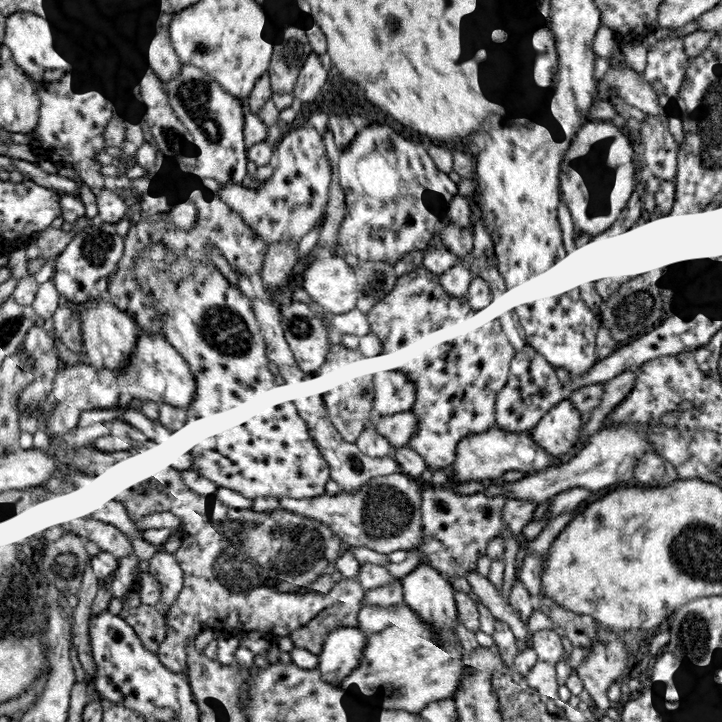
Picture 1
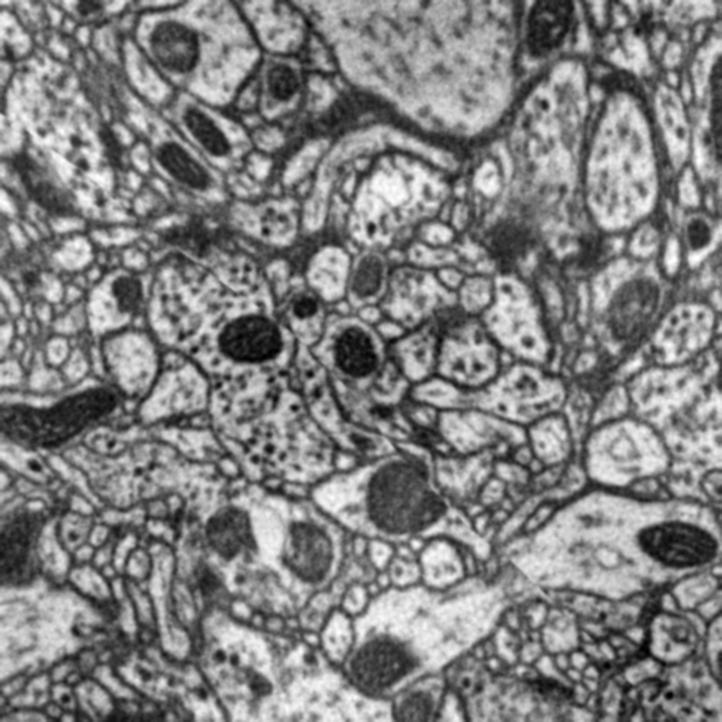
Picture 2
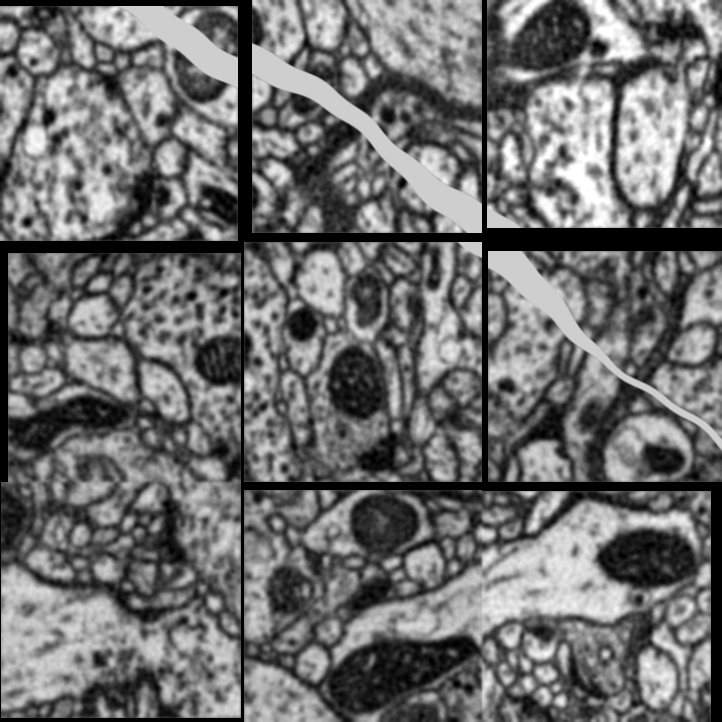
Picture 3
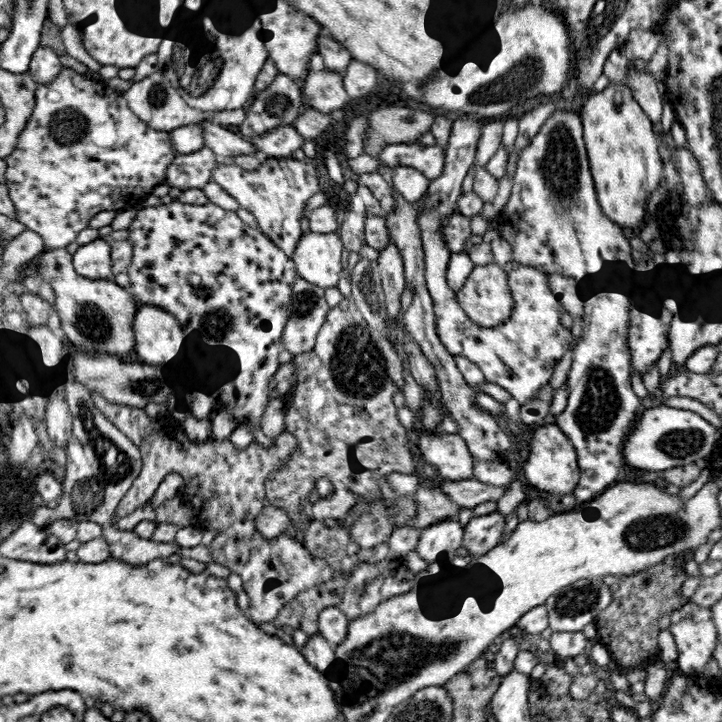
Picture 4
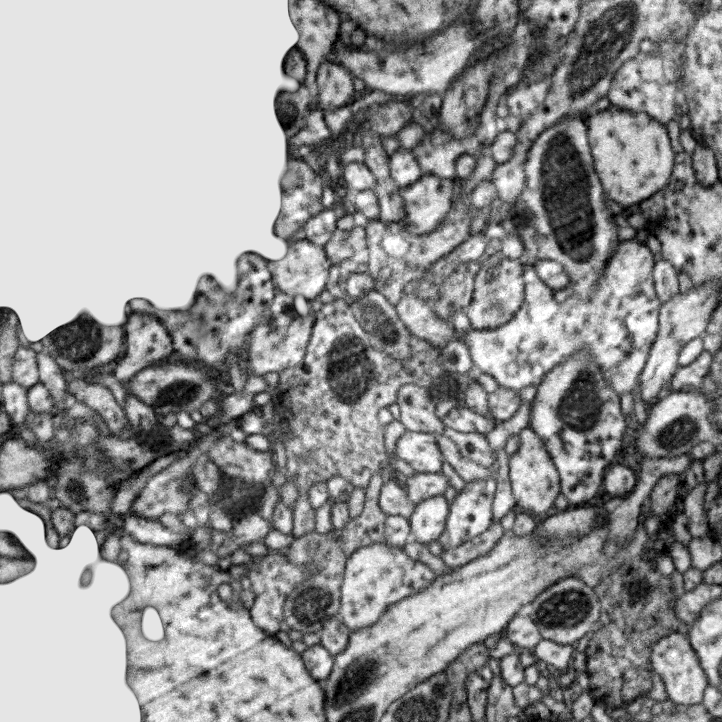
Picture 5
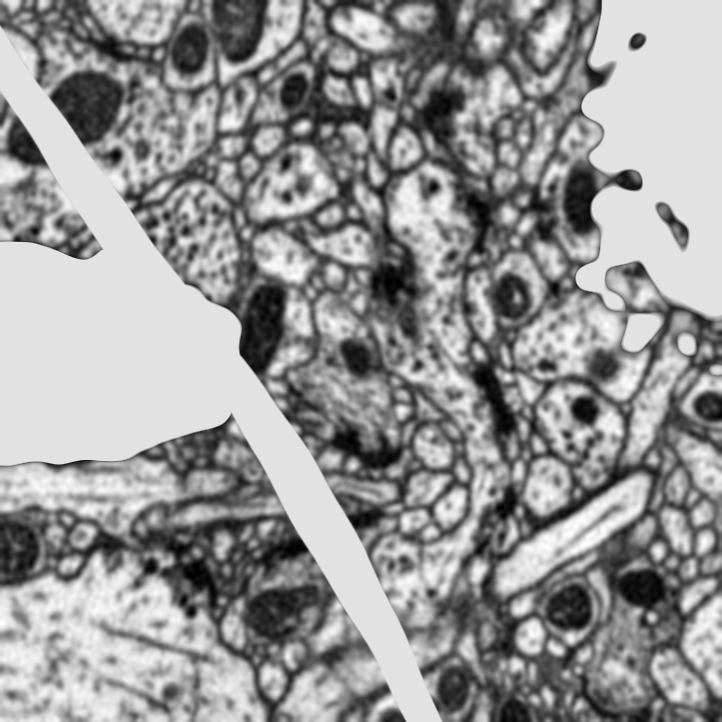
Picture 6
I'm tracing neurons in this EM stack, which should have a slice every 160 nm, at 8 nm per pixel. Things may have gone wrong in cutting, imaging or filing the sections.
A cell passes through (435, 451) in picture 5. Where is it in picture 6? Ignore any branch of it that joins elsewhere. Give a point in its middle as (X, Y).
(431, 448)

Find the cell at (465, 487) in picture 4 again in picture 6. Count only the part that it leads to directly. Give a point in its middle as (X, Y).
(421, 489)

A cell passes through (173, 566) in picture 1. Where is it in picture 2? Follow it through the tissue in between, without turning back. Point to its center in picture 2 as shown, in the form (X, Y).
(174, 641)

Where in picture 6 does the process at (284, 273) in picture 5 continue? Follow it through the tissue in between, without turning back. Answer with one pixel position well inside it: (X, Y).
(270, 253)

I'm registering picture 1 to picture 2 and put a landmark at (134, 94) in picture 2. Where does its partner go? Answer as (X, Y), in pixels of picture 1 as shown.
(156, 90)

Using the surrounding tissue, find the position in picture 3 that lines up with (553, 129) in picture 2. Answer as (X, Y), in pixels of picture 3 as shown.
(575, 122)

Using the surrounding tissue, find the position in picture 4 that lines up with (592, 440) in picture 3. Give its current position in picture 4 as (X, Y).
(604, 429)

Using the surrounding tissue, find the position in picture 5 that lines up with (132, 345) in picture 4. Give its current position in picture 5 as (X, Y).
(125, 361)

